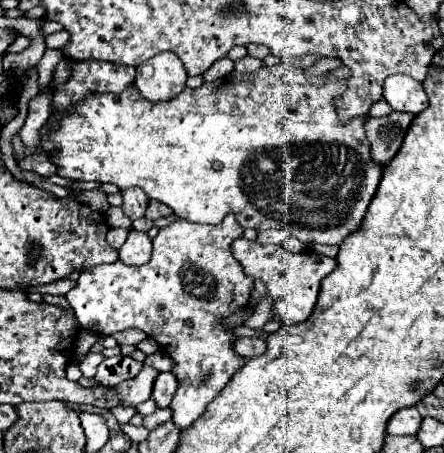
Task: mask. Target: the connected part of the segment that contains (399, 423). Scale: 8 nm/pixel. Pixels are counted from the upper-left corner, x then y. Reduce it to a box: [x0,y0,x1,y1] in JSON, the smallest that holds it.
[386,407,420,435]

